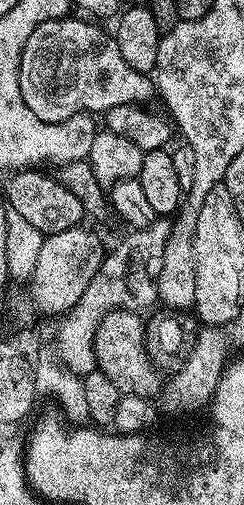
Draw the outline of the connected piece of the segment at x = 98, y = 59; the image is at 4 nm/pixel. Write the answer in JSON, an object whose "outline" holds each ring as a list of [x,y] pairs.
{"outline":[[[66,16],[63,19],[53,19],[52,21],[44,21],[32,33],[32,37],[28,37],[28,41],[24,45],[24,53],[20,57],[20,93],[24,97],[24,105],[28,105],[28,109],[32,109],[32,113],[36,113],[36,117],[40,121],[48,124],[58,124],[60,121],[70,120],[74,116],[83,114],[100,115],[105,113],[110,108],[115,108],[118,105],[137,103],[145,104],[148,98],[154,95],[153,80],[149,74],[143,71],[132,69],[128,61],[120,54],[119,43],[113,37],[113,34],[107,33],[98,26],[92,24],[95,22],[83,19],[74,19],[73,16]]]}

